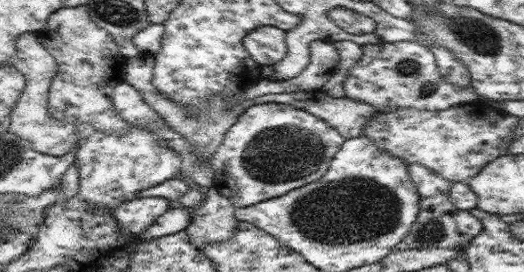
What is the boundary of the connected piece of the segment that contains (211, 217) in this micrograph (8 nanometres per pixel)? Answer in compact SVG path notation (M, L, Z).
M212 186L207 199L191 210L186 232L192 245L199 249L206 243L230 240L235 235L239 222L235 209L233 203Z

